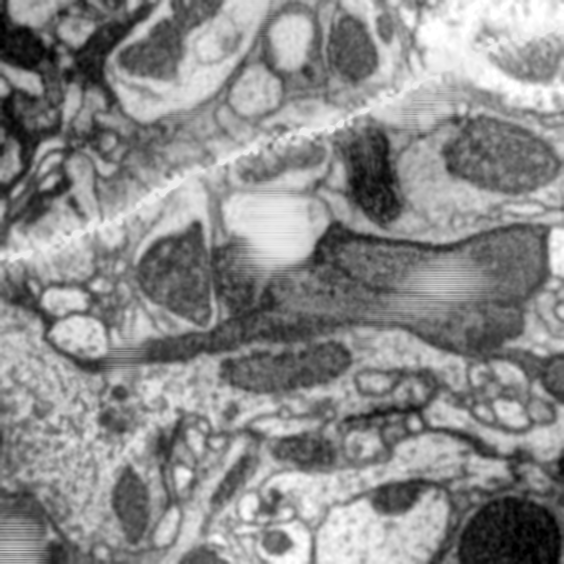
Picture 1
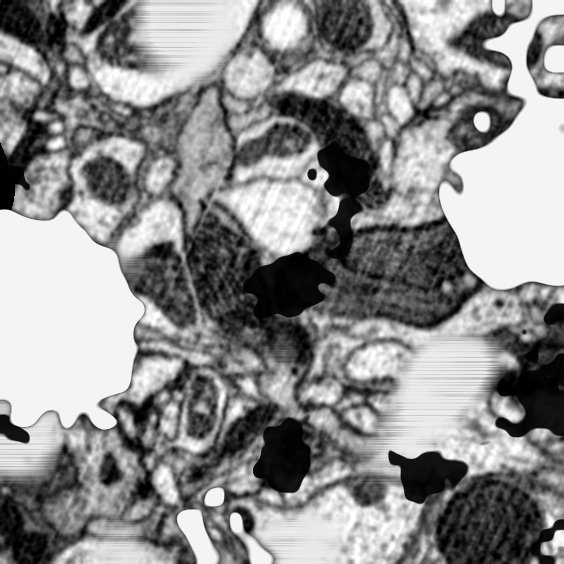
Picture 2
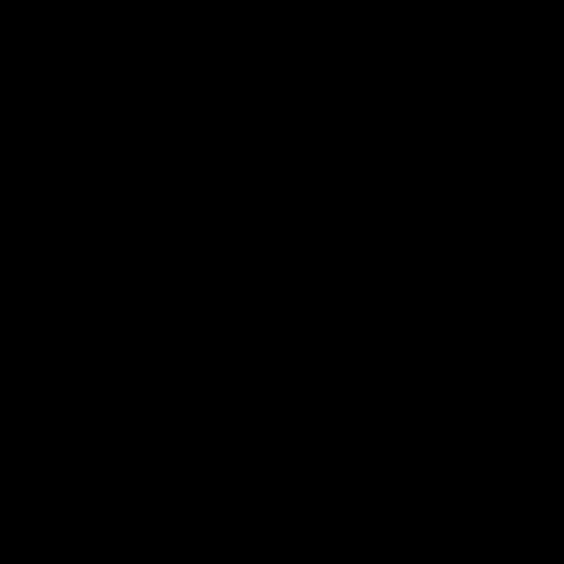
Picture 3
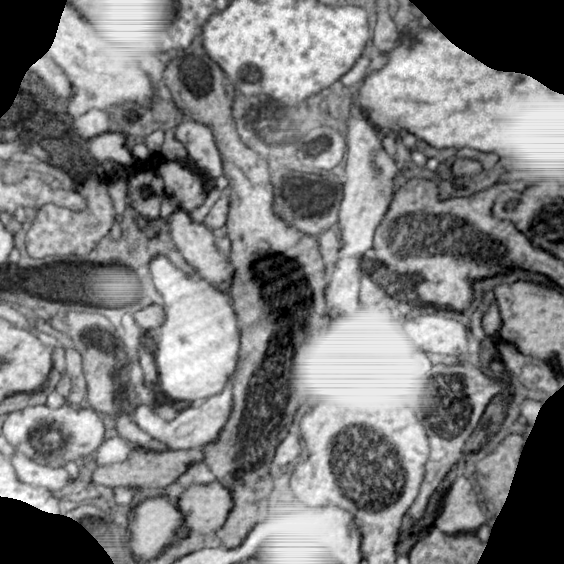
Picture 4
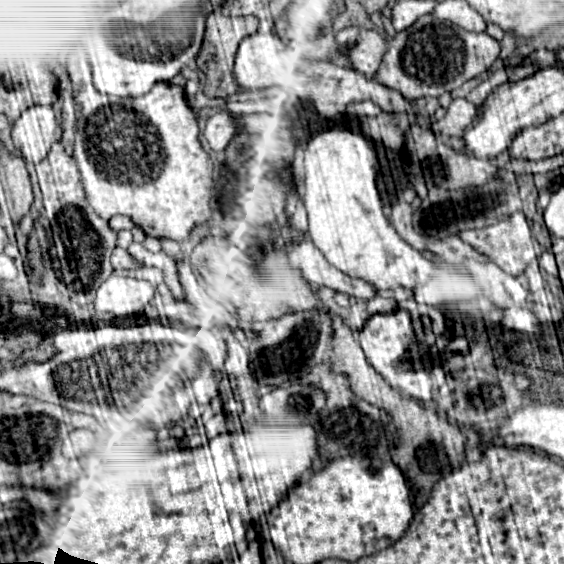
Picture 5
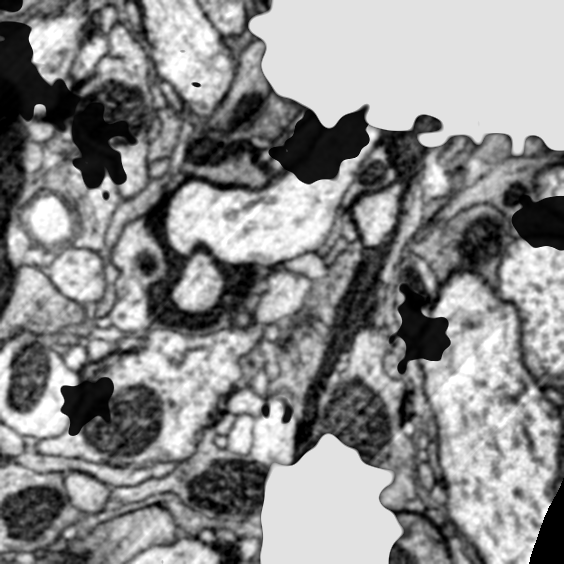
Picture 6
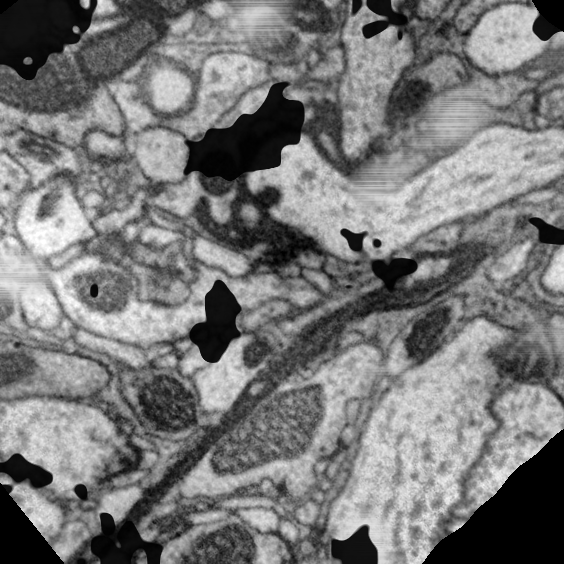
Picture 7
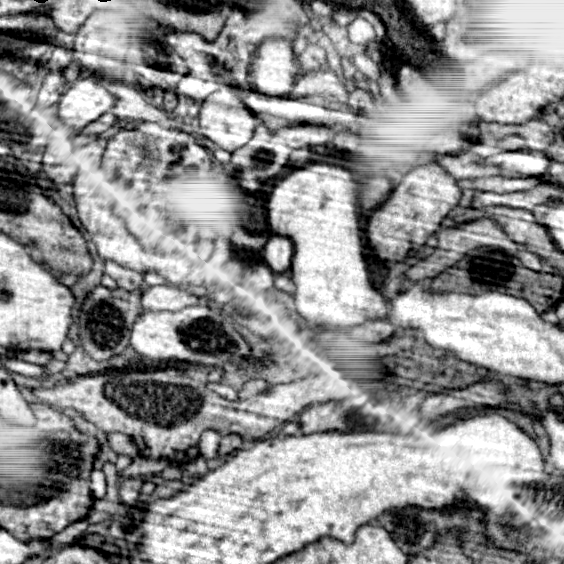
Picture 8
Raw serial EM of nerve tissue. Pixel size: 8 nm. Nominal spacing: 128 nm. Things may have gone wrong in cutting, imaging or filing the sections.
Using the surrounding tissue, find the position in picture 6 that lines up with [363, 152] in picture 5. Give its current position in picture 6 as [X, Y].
[193, 197]

